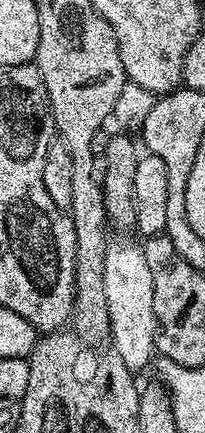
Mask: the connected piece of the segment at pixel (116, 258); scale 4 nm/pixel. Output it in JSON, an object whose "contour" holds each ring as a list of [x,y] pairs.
{"contour":[[[113,237],[106,248],[106,272],[102,272],[102,284],[106,284],[106,312],[110,312],[110,332],[122,364],[133,372],[144,370],[156,354],[156,317],[154,316],[154,276],[150,276],[150,264],[146,264],[144,247],[139,241]]]}

